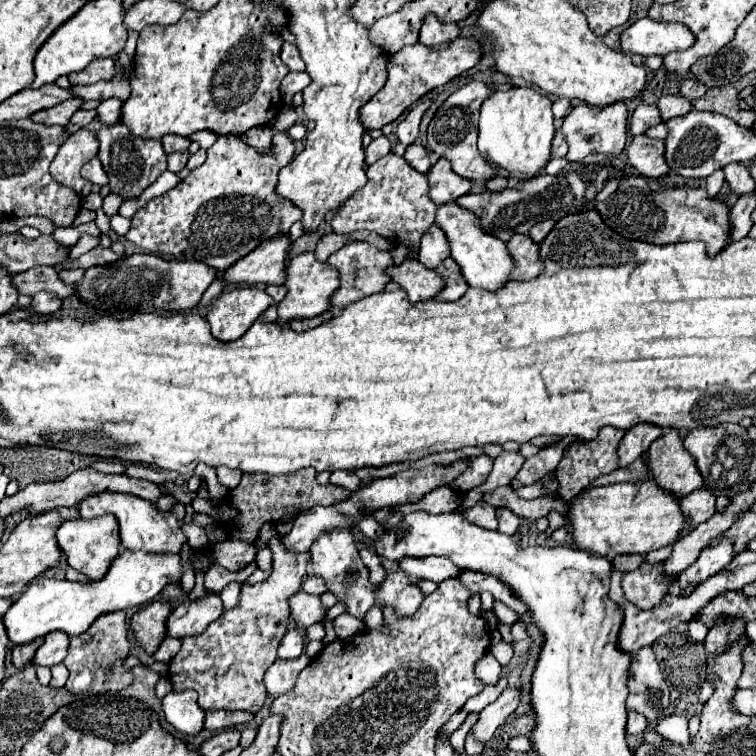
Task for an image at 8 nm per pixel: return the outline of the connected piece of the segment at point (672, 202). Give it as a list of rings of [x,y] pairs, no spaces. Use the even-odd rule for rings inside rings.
[[[636,172],[620,180],[618,190],[604,202],[596,202],[596,210],[604,224],[630,240],[648,244],[674,244],[688,240],[706,242],[708,254],[716,256],[730,244],[730,206],[720,198],[708,196],[704,186],[676,186],[652,190],[648,180]]]

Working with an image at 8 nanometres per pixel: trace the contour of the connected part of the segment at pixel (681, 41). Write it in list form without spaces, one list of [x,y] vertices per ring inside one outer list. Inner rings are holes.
[[[642,18],[624,30],[620,44],[630,56],[666,56],[674,50],[686,50],[696,42],[696,36],[678,22]]]

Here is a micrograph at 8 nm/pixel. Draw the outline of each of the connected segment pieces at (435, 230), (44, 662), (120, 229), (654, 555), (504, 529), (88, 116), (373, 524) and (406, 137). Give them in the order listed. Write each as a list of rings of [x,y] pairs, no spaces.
[[[432,224],[428,232],[424,232],[424,236],[420,238],[418,260],[428,268],[436,268],[448,256],[450,256],[450,246],[448,246],[446,234],[444,230],[440,230],[440,226]]]
[[[52,632],[46,636],[44,644],[38,648],[32,666],[56,666],[64,660],[68,652],[68,636],[64,636],[64,632]]]
[[[116,214],[110,217],[110,227],[119,237],[124,237],[131,227],[131,219]]]
[[[672,546],[660,548],[660,550],[656,550],[656,552],[648,552],[648,554],[644,556],[644,562],[646,562],[646,564],[658,564],[658,562],[664,562],[664,560],[670,556],[670,552],[672,552]]]
[[[498,508],[496,510],[496,516],[498,516],[498,532],[502,532],[502,534],[514,534],[516,530],[518,530],[518,526],[520,526],[520,518],[514,514],[514,512],[510,512],[508,508],[504,510],[504,508]]]
[[[78,110],[78,112],[72,116],[72,120],[70,120],[70,124],[68,124],[66,128],[68,128],[68,132],[74,134],[74,132],[78,132],[80,128],[88,126],[90,122],[94,122],[96,116],[98,116],[96,110]]]
[[[364,516],[362,520],[358,520],[356,522],[356,528],[364,534],[364,536],[368,536],[368,538],[376,538],[380,532],[384,532],[384,528],[374,520],[374,516]]]
[[[430,100],[420,102],[420,104],[414,106],[414,108],[408,112],[408,116],[398,124],[396,136],[398,136],[398,140],[400,140],[404,146],[410,146],[410,144],[416,142],[416,138],[418,138],[418,126],[420,126],[422,114],[426,112],[428,104],[430,104]]]

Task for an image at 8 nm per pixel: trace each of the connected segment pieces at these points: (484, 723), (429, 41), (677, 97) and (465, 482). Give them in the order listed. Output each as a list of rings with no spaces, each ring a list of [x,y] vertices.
[[[506,688],[490,706],[486,706],[480,712],[480,720],[478,724],[472,728],[474,736],[482,742],[488,742],[492,738],[492,734],[496,732],[498,726],[502,726],[506,722],[508,716],[512,716],[520,704],[520,688]]]
[[[426,14],[422,30],[420,30],[420,44],[436,46],[442,42],[456,40],[460,36],[458,24],[444,24],[434,14]]]
[[[670,94],[670,96],[662,96],[658,100],[658,110],[660,110],[660,116],[662,120],[670,120],[670,118],[676,118],[676,116],[684,116],[692,110],[692,102],[688,98],[684,98],[682,94]]]
[[[482,454],[478,458],[470,458],[466,470],[456,480],[452,480],[448,486],[456,494],[466,494],[468,490],[480,486],[488,478],[490,472],[492,472],[492,458],[488,458],[486,454]]]

